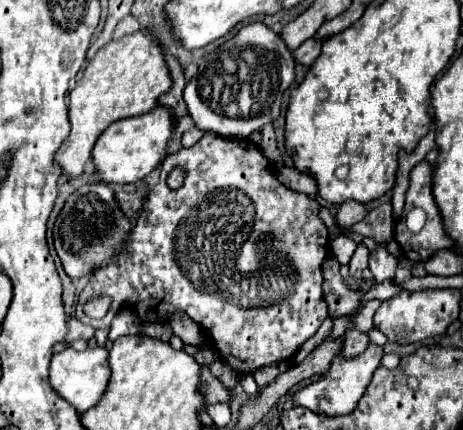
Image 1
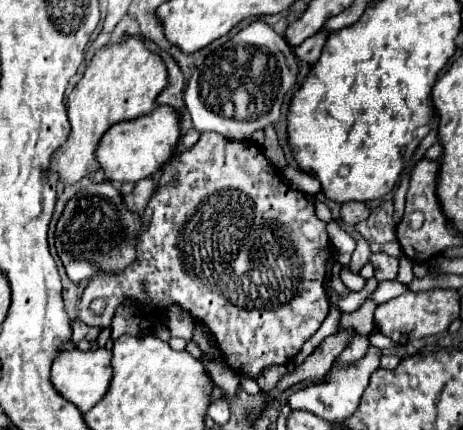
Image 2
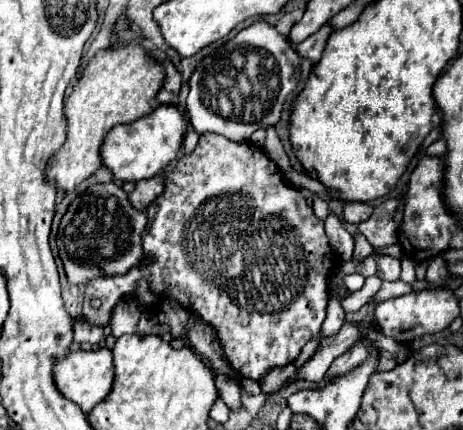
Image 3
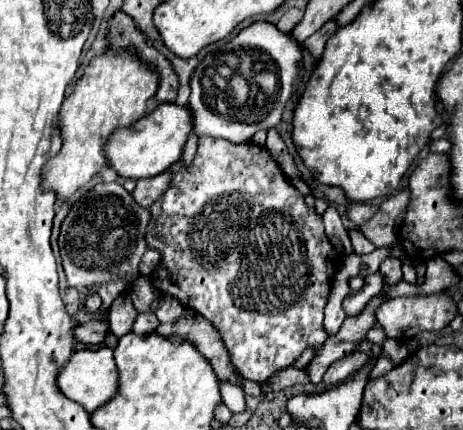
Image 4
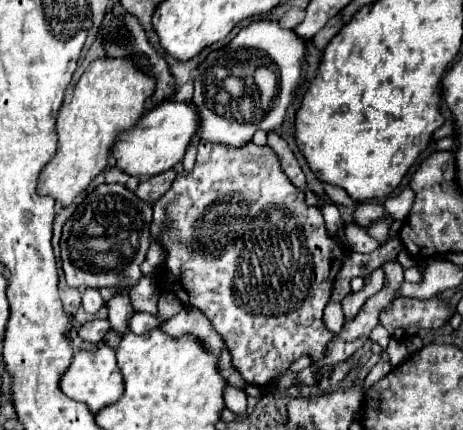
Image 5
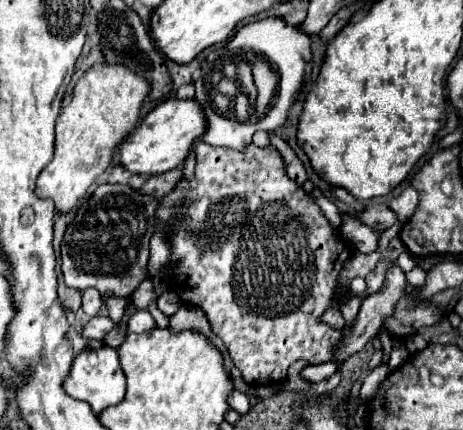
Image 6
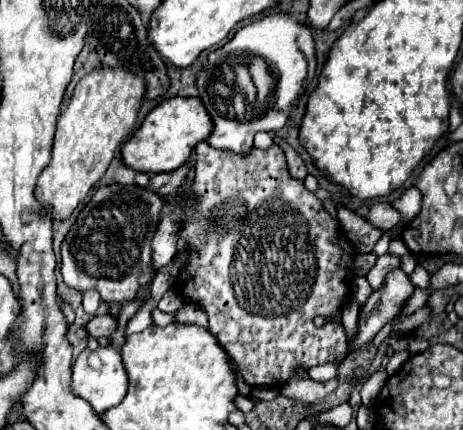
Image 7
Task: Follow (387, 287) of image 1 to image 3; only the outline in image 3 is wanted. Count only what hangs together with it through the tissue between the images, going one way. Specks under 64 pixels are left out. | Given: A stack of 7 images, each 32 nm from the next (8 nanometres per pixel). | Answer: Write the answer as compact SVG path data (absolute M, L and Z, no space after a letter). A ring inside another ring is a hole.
M396 280L395 282L383 281L380 290L373 296L373 300L376 302L383 302L391 298L400 296L400 294L406 294L406 292L412 292L412 286Z

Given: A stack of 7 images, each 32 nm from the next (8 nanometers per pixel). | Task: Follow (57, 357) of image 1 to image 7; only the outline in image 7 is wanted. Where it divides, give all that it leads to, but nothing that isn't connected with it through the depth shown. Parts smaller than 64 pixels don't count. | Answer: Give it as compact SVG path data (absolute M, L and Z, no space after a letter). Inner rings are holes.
M98 346L94 350L86 348L84 352L80 352L80 356L74 360L74 366L72 366L70 390L72 390L72 394L90 402L90 406L96 414L106 412L108 408L120 404L128 390L128 376L122 366L120 352L114 346Z

